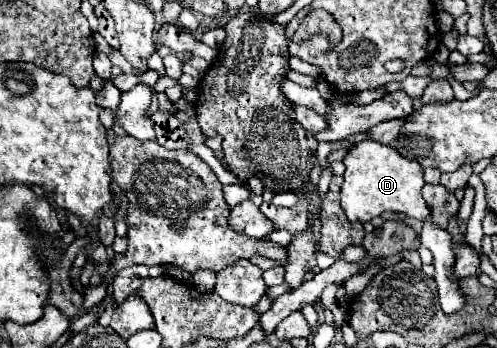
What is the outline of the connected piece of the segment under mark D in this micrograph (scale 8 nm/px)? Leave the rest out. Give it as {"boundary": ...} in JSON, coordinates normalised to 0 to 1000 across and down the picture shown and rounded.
{"boundary":[[[753,402],[720,408],[692,454],[696,494],[684,546],[684,586],[704,638],[736,644],[769,609],[809,609],[825,626],[853,632],[865,609],[849,569],[849,477],[813,454],[801,431]]]}

